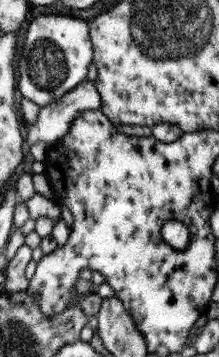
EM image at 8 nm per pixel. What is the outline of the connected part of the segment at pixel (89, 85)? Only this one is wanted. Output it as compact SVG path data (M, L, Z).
M84 80L76 88L70 90L66 94L63 94L60 98L57 98L54 102L47 104L46 106L39 107L36 118L31 122L22 122L23 134L28 145L38 143L46 143L48 146L50 143L54 143L62 136L66 134L68 130L71 118L80 111L83 110L99 110L101 105L98 91L92 82Z

